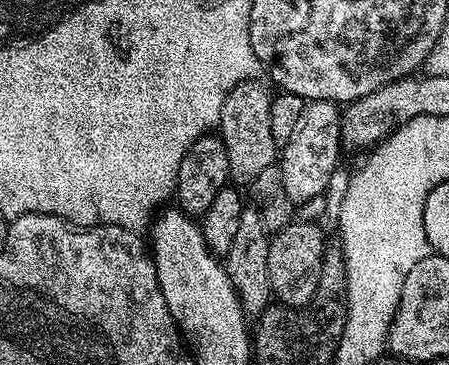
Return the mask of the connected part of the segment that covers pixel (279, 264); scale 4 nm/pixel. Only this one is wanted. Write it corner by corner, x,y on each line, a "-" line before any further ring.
294,219
270,236
267,251
269,288
280,304
288,305
291,309
307,304
315,295
315,287
319,287
321,263
327,244
326,238
321,238
321,227
312,221

